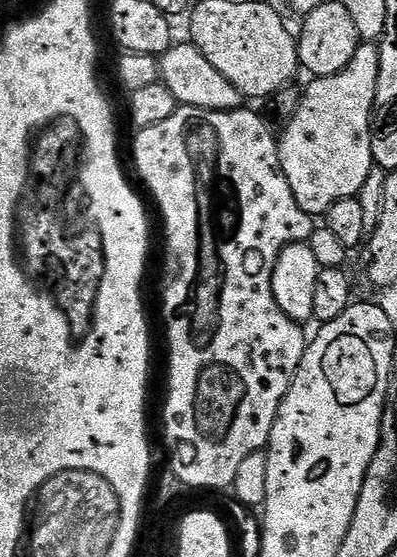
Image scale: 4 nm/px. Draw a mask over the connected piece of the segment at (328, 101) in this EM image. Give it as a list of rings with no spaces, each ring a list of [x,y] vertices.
[[[360,45],[351,63],[341,72],[308,81],[297,112],[286,119],[287,127],[277,138],[279,159],[297,204],[307,214],[326,215],[337,200],[356,197],[365,184],[373,167],[371,113],[377,110],[375,97],[380,72],[378,45]]]

